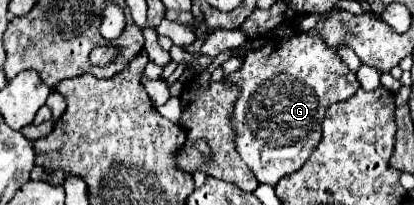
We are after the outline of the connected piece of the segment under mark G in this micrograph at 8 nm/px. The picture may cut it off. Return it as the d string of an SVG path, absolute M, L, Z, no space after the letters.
M311 33L269 41L265 47L249 53L243 59L243 67L237 73L227 75L225 83L235 83L241 89L241 97L237 99L231 117L231 125L237 133L237 153L251 167L257 181L271 187L275 187L279 179L299 171L305 165L319 143L325 109L333 103L347 101L359 89L355 73L345 63L341 63L339 55L327 47L319 35Z

